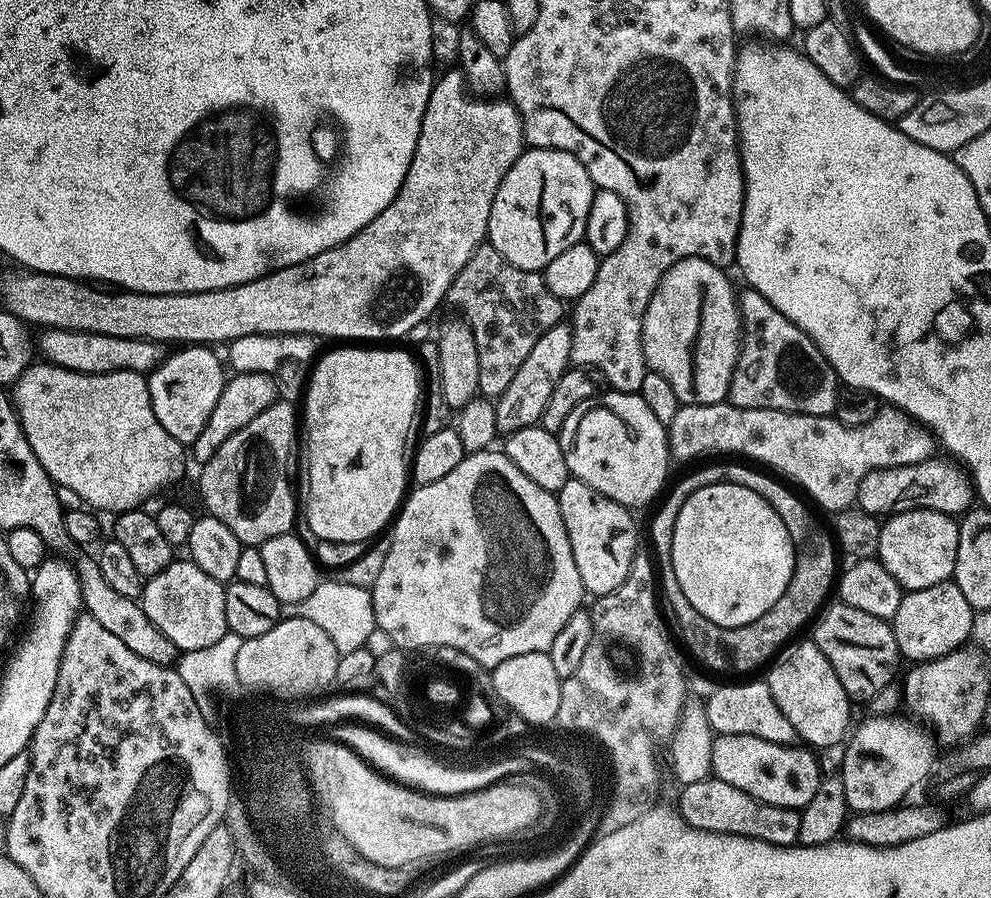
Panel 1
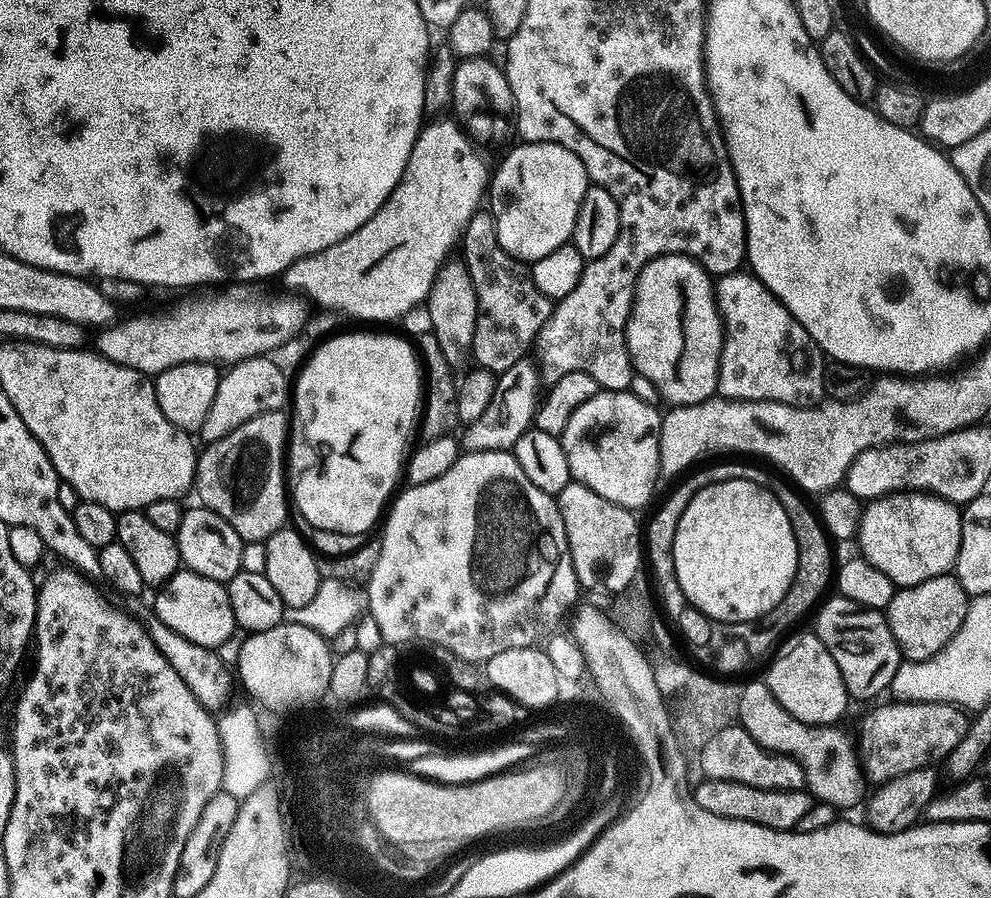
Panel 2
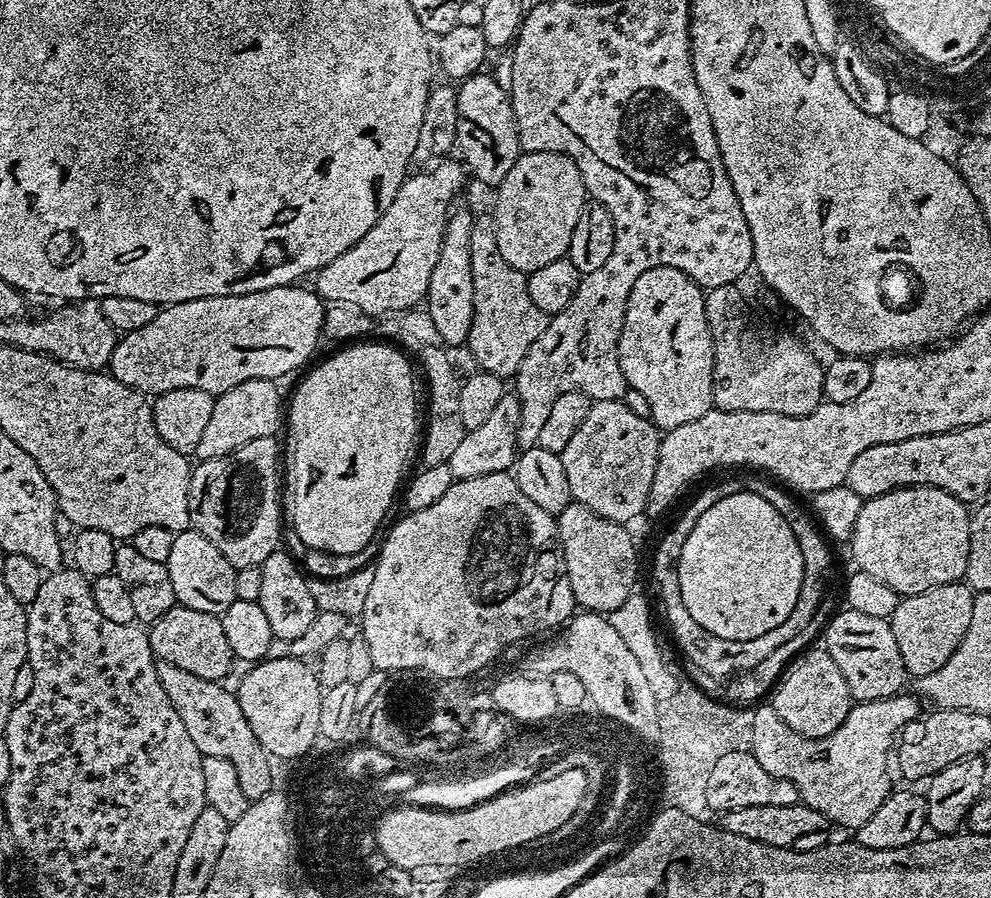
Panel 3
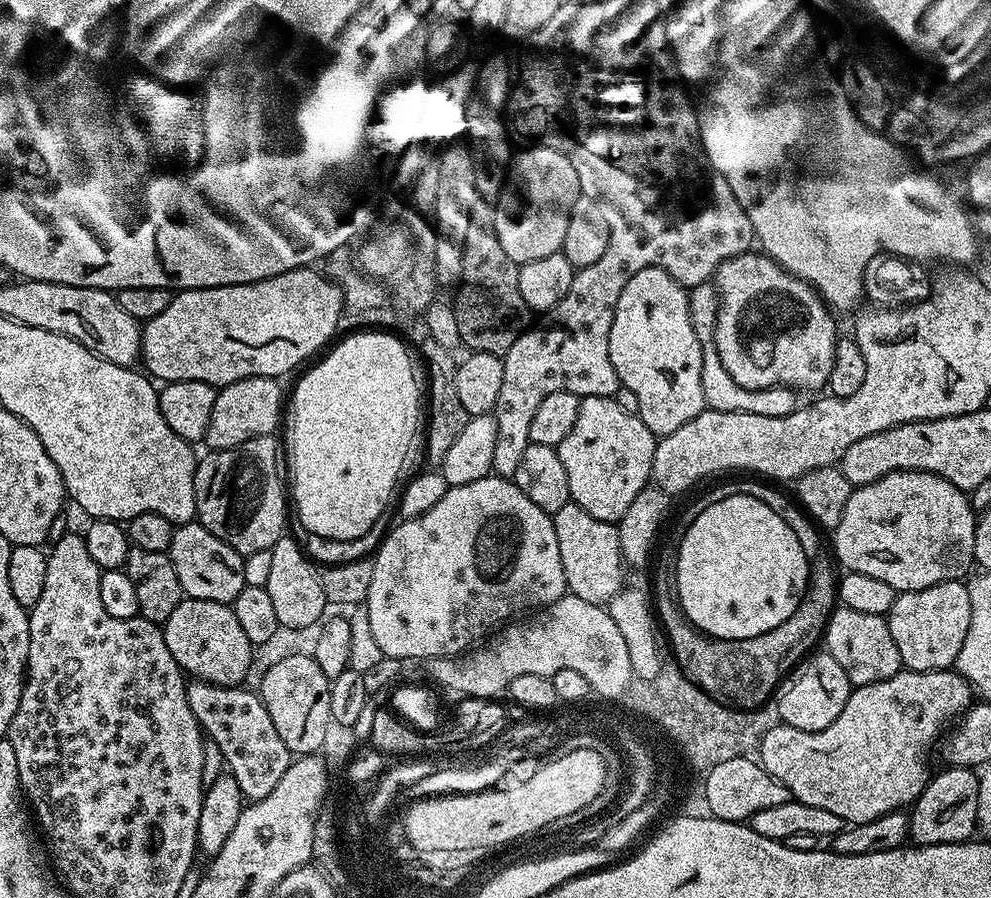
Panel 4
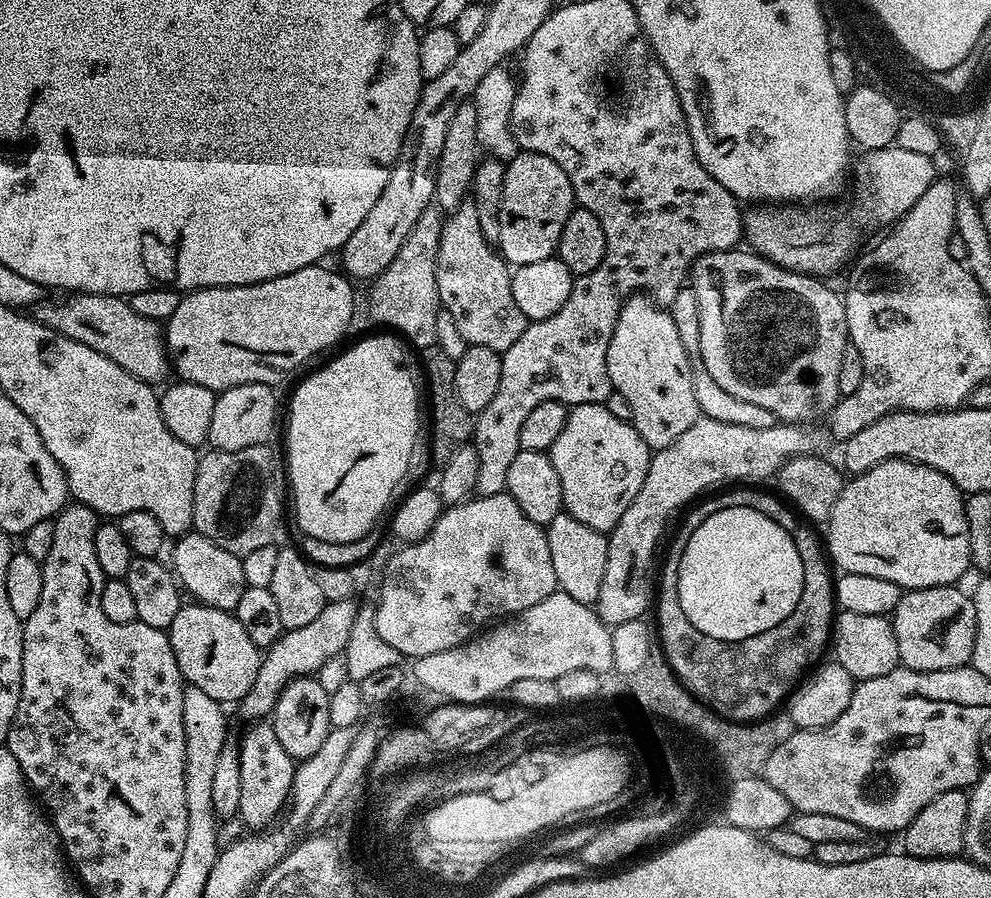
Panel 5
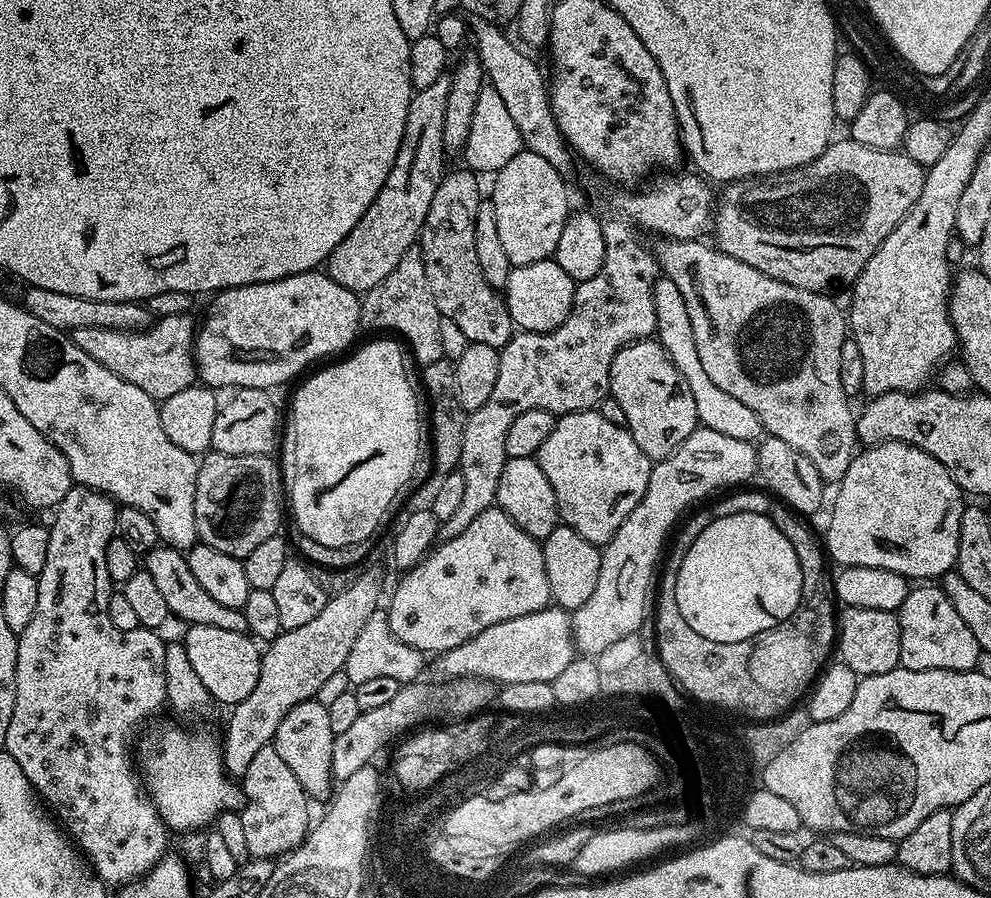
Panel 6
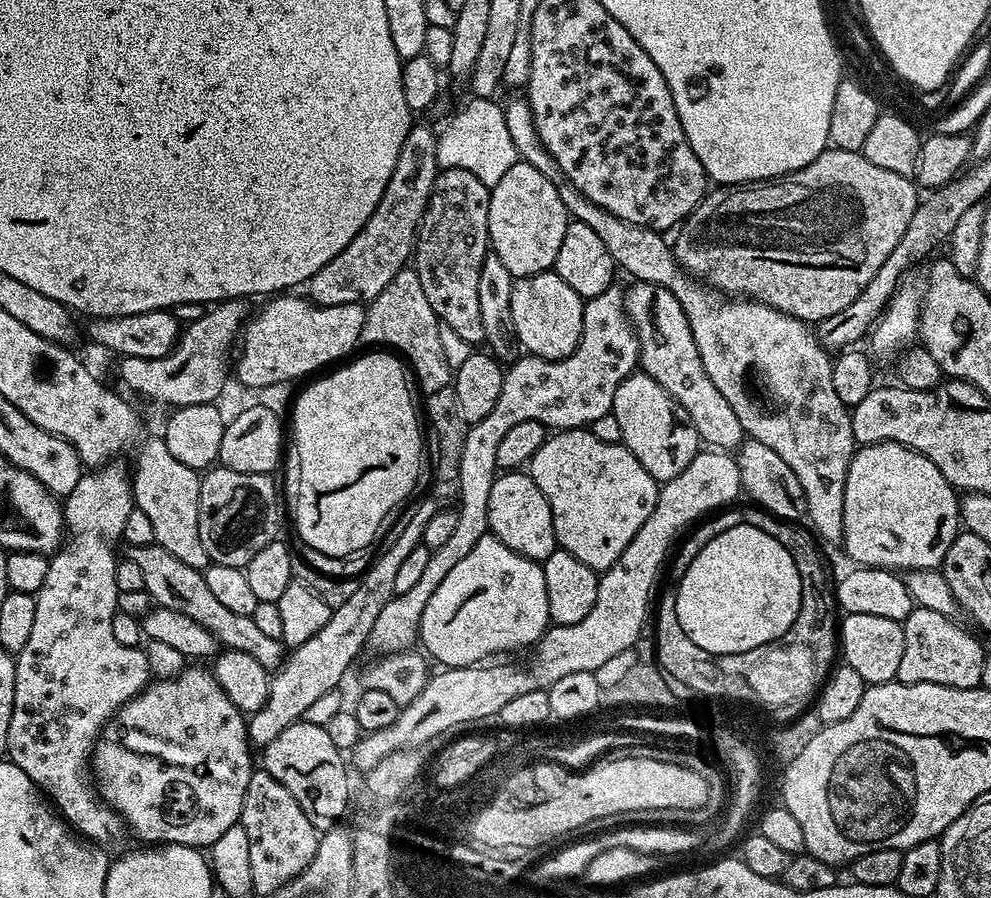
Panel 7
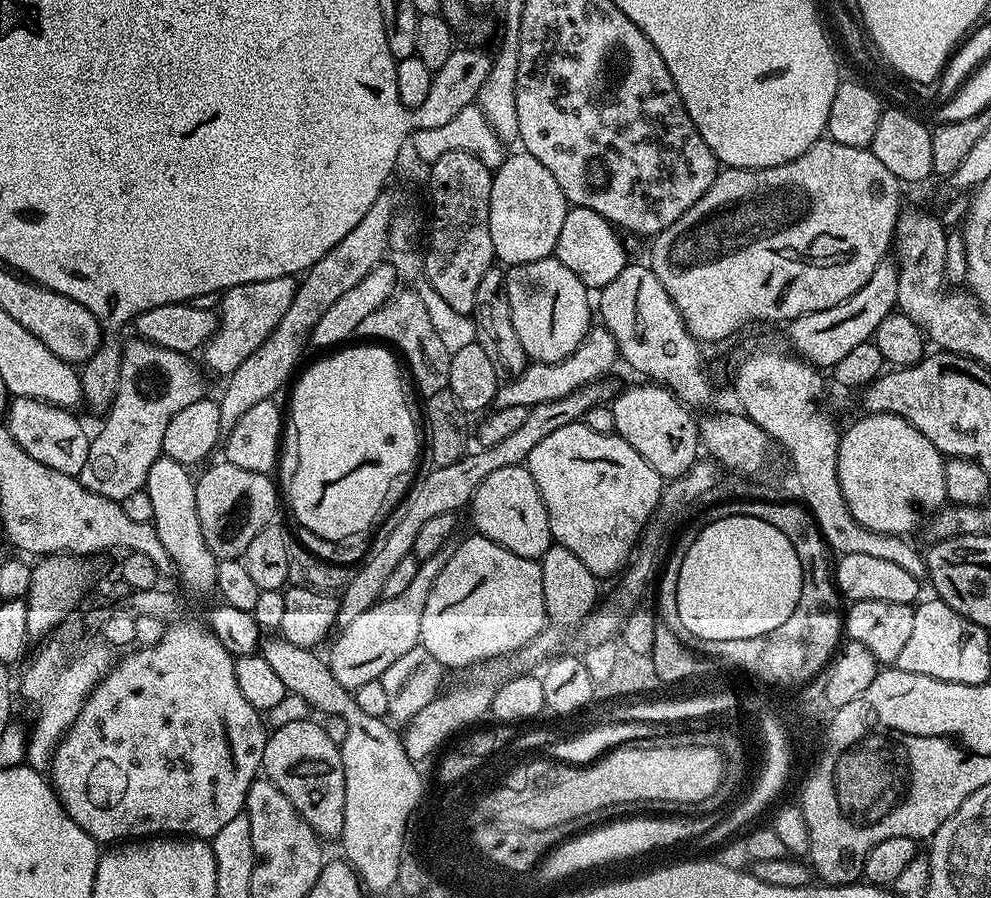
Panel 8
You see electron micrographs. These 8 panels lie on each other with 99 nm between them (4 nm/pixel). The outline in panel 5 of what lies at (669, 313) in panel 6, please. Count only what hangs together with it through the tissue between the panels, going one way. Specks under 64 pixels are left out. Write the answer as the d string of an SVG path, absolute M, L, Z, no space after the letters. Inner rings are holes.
M691 287L681 288L680 293L672 300L670 311L674 318L674 326L678 326L678 334L681 335L682 344L686 346L686 354L690 358L692 377L694 377L694 394L698 398L701 413L714 422L726 422L732 426L751 426L754 430L770 430L770 426L778 422L770 410L766 410L763 406L754 406L754 402L742 402L734 398L734 394L726 394L726 390L722 390L722 386L718 386L718 382L710 378L710 370L706 370L702 362L700 349L702 326L698 316L698 298L692 293Z

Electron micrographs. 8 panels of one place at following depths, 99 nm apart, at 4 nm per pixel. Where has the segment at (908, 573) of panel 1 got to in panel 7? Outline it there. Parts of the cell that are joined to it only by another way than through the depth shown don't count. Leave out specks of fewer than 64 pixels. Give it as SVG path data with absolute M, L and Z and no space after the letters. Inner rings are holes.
M865 444L853 455L846 474L842 548L848 551L850 559L856 560L852 562L860 566L889 570L939 569L946 558L946 550L950 550L962 528L960 505L957 489L930 458L902 444Z

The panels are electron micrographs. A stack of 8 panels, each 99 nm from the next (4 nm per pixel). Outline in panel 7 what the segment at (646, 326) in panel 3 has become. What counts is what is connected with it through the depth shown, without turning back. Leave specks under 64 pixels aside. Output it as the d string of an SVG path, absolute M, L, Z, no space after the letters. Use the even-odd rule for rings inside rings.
M633 374L621 382L614 394L610 416L611 419L616 419L616 428L621 436L619 439L624 447L630 450L630 454L634 454L634 458L638 458L638 462L642 462L642 466L658 482L678 478L678 474L682 474L682 470L686 470L686 466L690 466L693 457L701 451L701 438L689 422L687 412L668 392L662 390L653 379L646 375Z

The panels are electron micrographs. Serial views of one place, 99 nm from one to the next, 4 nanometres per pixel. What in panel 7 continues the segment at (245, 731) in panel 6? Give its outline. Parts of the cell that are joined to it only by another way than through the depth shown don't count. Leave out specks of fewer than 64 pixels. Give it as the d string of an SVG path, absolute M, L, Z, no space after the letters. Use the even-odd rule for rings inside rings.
M436 500L422 501L405 522L404 529L397 534L396 541L381 556L379 553L368 565L367 572L359 577L360 585L340 605L337 603L333 607L330 622L326 622L326 626L322 626L310 642L302 642L302 646L291 649L290 655L271 677L264 705L247 717L248 739L253 745L274 742L286 726L297 723L303 717L310 704L340 684L338 682L347 674L352 659L365 647L374 622L378 622L378 614L382 614L382 606L392 600L394 578L402 567L402 561L409 556L410 550L421 547L426 522L430 522L430 518L441 510L442 504Z

